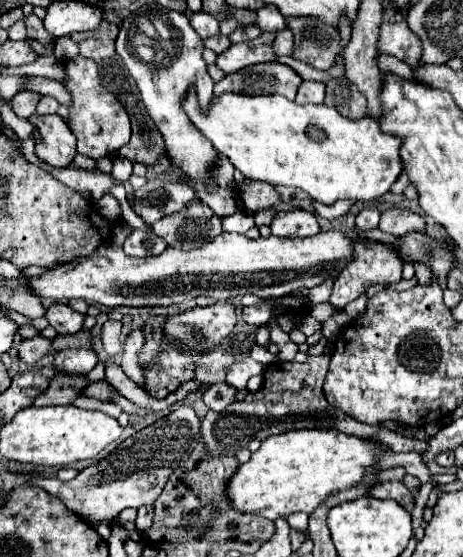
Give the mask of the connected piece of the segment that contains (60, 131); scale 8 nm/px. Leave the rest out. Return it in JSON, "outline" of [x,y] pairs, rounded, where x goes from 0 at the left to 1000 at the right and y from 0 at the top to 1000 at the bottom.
{"outline":[[[65,208],[69,223],[86,233],[86,255],[78,259],[78,280],[117,298],[117,302],[143,302],[156,294],[164,280],[164,248],[143,226],[143,219],[125,208]]]}

